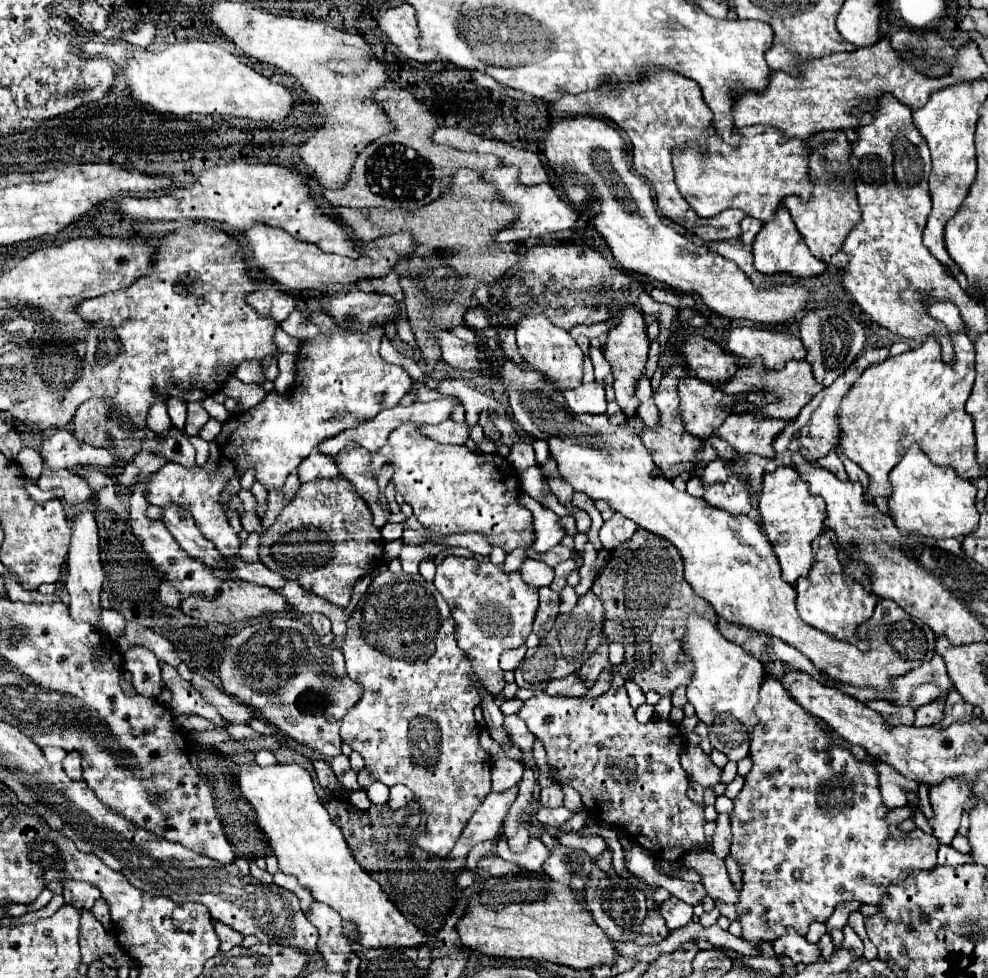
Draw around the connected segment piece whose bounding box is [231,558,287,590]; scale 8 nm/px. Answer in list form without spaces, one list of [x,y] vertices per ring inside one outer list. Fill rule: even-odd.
[[[231,558],[231,568],[235,570],[237,576],[241,576],[241,580],[247,580],[247,582],[255,582],[259,586],[269,586],[269,588],[281,588],[287,584],[287,578],[269,570],[263,562],[243,562],[239,558]]]

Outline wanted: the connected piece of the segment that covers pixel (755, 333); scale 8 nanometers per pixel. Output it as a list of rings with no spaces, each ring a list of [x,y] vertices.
[[[733,328],[727,348],[741,358],[759,356],[767,370],[781,370],[789,360],[805,358],[805,346],[797,336],[759,328]]]

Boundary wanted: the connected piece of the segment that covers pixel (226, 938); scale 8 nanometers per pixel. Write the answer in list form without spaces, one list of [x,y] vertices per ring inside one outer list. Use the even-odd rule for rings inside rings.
[[[217,922],[217,924],[214,925],[214,929],[215,932],[217,932],[217,936],[219,936],[219,942],[221,942],[219,950],[221,950],[223,954],[227,954],[233,946],[241,946],[243,936],[241,936],[239,932],[233,932],[233,928],[229,928],[229,926],[225,926],[225,924]]]

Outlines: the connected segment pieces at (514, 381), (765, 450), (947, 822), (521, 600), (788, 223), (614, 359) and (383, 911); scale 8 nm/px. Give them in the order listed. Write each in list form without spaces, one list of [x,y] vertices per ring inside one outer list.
[[[507,360],[507,366],[501,372],[501,384],[505,384],[509,396],[513,420],[533,438],[549,442],[551,456],[557,460],[561,476],[575,490],[589,494],[593,500],[607,500],[615,512],[621,512],[639,528],[669,540],[685,562],[683,576],[689,586],[727,622],[781,638],[801,650],[827,676],[857,688],[889,688],[893,676],[903,676],[933,658],[933,630],[921,624],[921,620],[913,620],[893,600],[879,598],[873,618],[859,630],[859,634],[871,644],[869,652],[833,640],[831,636],[825,636],[825,632],[809,626],[801,620],[795,608],[795,588],[781,578],[777,556],[773,556],[773,548],[755,520],[743,514],[735,518],[725,510],[713,508],[703,498],[679,492],[671,480],[659,474],[651,454],[641,438],[631,434],[631,428],[611,426],[605,414],[579,416],[569,412],[563,392],[553,390],[553,386],[535,370],[519,368],[515,362]]]
[[[757,412],[731,414],[713,436],[725,440],[739,454],[759,454],[775,458],[773,440],[783,432],[785,424],[785,420],[761,418]]]
[[[945,780],[937,786],[931,786],[929,798],[933,806],[933,818],[927,822],[933,830],[933,836],[939,840],[939,844],[951,844],[959,830],[963,804],[971,800],[969,786],[961,784],[959,780]]]
[[[447,556],[437,566],[433,584],[451,608],[459,648],[471,660],[473,670],[487,692],[499,694],[505,686],[499,656],[503,650],[523,646],[531,634],[531,624],[539,606],[537,588],[525,584],[519,572],[505,574],[501,566],[491,562],[477,562],[473,558],[457,556]]]
[[[783,206],[777,210],[777,214],[769,222],[763,224],[761,232],[755,236],[755,240],[753,240],[753,256],[755,256],[755,268],[759,272],[763,272],[763,274],[789,272],[789,274],[793,274],[797,278],[805,278],[805,276],[817,276],[827,268],[827,264],[823,260],[815,258],[809,252],[803,236],[797,232],[797,228],[795,228],[795,224],[791,220],[789,210],[783,208]]]
[[[623,306],[615,318],[619,320],[619,324],[607,334],[607,344],[601,350],[603,350],[603,356],[607,358],[607,362],[611,364],[611,370],[615,376],[613,386],[615,386],[617,404],[621,406],[621,410],[625,412],[627,418],[633,418],[637,414],[637,408],[639,408],[637,396],[635,396],[635,386],[637,386],[637,380],[641,378],[641,372],[645,372],[649,340],[647,340],[647,332],[645,332],[643,314],[637,308]]]
[[[245,764],[245,766],[239,766],[237,780],[239,780],[243,796],[253,804],[259,816],[259,826],[269,836],[271,848],[279,860],[279,870],[283,874],[295,876],[301,882],[301,886],[311,890],[317,902],[331,906],[335,912],[341,914],[343,920],[351,920],[357,928],[357,942],[361,946],[365,948],[417,948],[417,946],[431,942],[431,936],[425,936],[425,932],[421,932],[419,928],[413,928],[413,924],[409,924],[409,920],[405,920],[405,916],[397,912],[395,904],[385,896],[381,886],[357,864],[351,850],[347,848],[347,842],[341,830],[331,822],[325,806],[321,804],[307,770],[303,770],[297,764],[277,764],[267,767]]]

